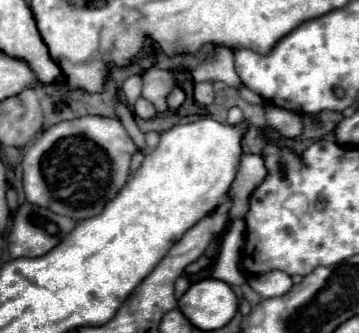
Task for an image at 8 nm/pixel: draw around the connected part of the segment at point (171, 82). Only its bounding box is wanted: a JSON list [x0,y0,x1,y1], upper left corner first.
[143,69,181,113]

